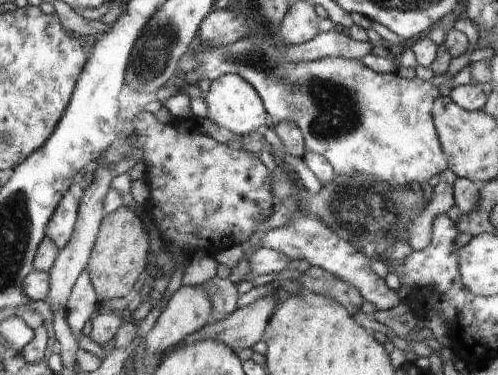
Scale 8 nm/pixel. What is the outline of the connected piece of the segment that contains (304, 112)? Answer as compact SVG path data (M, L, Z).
M260 28L251 29L244 38L228 46L192 47L185 53L177 68L176 75L180 79L180 86L166 84L158 90L157 101L163 105L168 98L176 94L185 94L187 86L198 84L204 78L213 81L225 74L237 74L257 89L262 102L265 102L266 110L274 120L272 125L280 122L296 124L298 130L301 130L306 151L324 156L332 165L335 174L372 178L374 181L386 182L394 188L406 190L412 182L424 184L432 176L437 177L449 168L448 156L437 138L436 124L433 122L433 104L441 95L438 87L430 81L423 81L418 77L404 80L403 77L396 76L396 72L376 74L372 69L366 68L360 60L344 60L336 56L282 63L282 46L288 44L282 38L279 29Z

